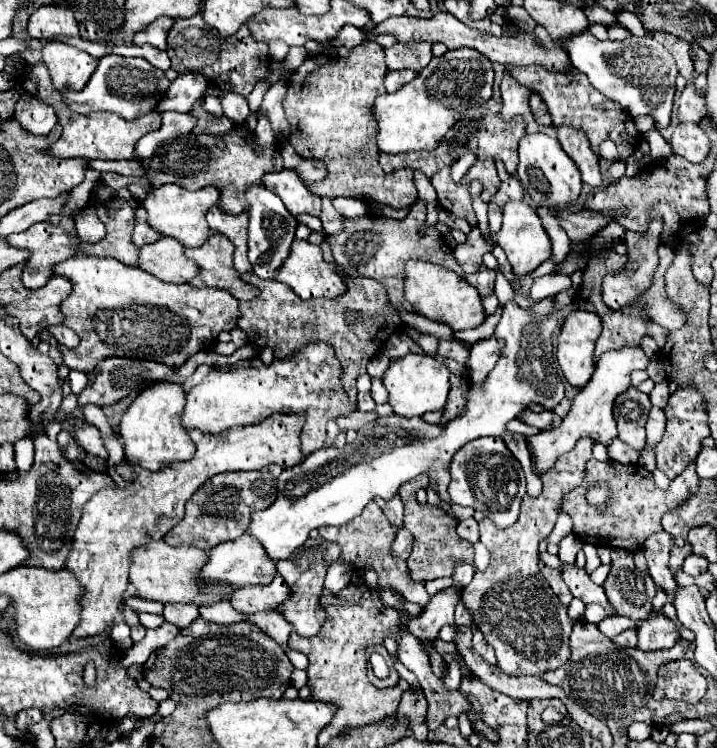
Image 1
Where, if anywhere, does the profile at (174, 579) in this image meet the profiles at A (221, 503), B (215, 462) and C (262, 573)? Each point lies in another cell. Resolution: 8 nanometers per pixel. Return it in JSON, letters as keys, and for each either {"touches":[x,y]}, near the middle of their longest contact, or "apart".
{"A":{"touches":[184,546]},"B":{"touches":[135,549]},"C":{"touches":[203,567]}}

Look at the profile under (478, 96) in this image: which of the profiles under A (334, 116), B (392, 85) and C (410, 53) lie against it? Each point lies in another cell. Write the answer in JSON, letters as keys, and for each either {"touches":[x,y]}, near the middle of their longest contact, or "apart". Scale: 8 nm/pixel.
{"A":{"touches":[375,121]},"B":{"touches":[403,85]},"C":{"touches":[426,66]}}

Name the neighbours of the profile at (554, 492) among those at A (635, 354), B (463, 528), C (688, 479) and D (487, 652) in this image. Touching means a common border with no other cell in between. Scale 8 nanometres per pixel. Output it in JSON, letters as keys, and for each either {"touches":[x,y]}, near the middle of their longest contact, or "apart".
{"A":{"touches":[568,451]},"B":{"touches":[479,531]},"C":{"touches":[577,485]},"D":{"touches":[487,642]}}

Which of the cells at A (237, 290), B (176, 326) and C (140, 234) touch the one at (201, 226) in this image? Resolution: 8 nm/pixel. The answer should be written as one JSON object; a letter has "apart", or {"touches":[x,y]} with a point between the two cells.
{"A":{"touches":[199,245]},"B":"apart","C":{"touches":[148,220]}}

